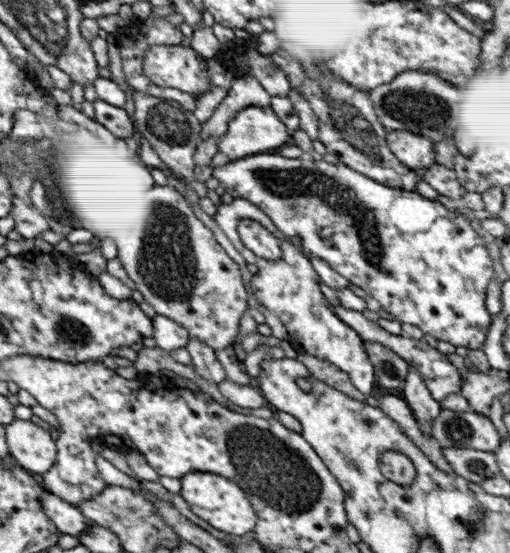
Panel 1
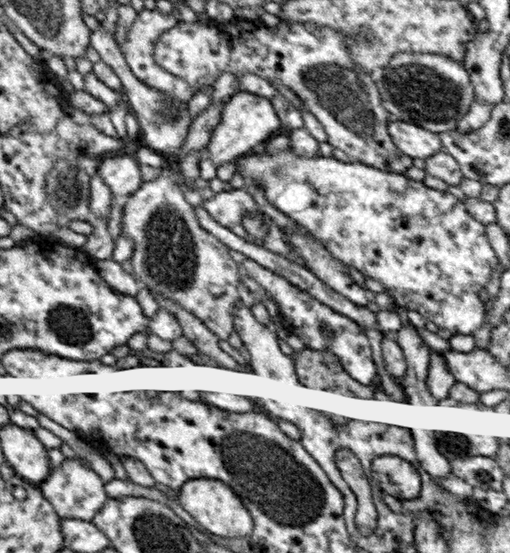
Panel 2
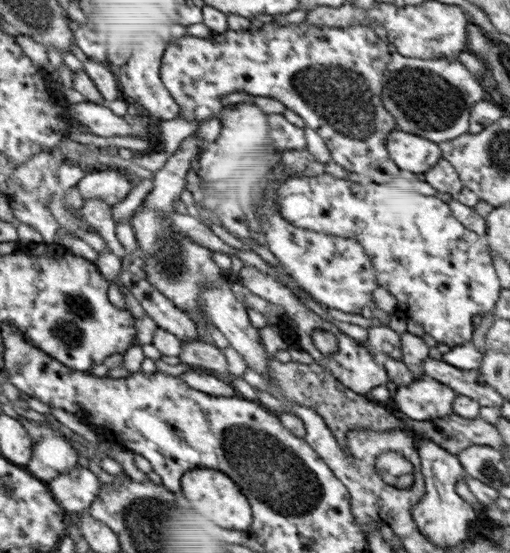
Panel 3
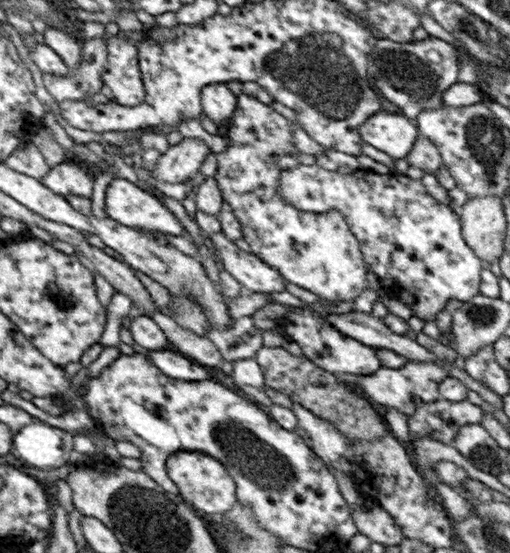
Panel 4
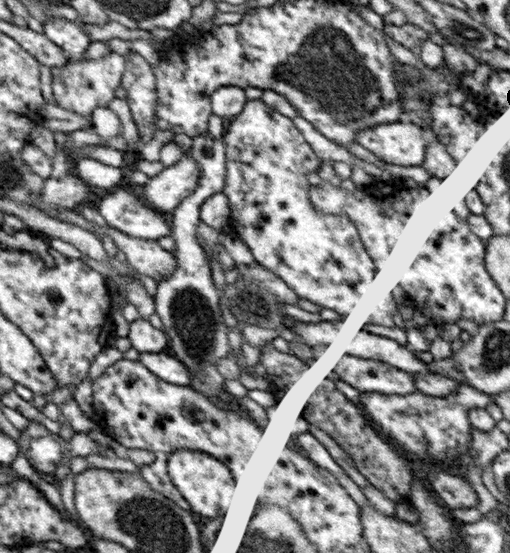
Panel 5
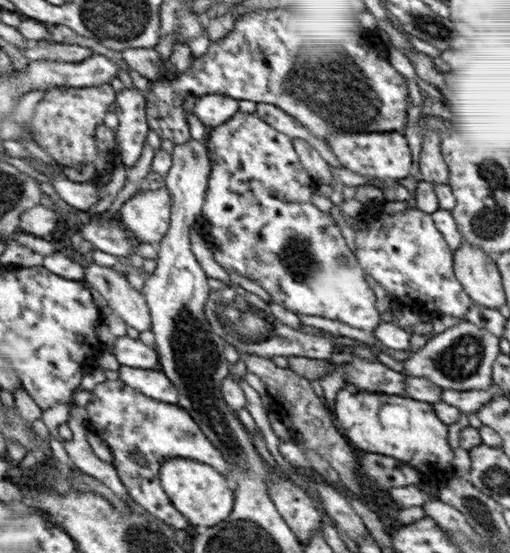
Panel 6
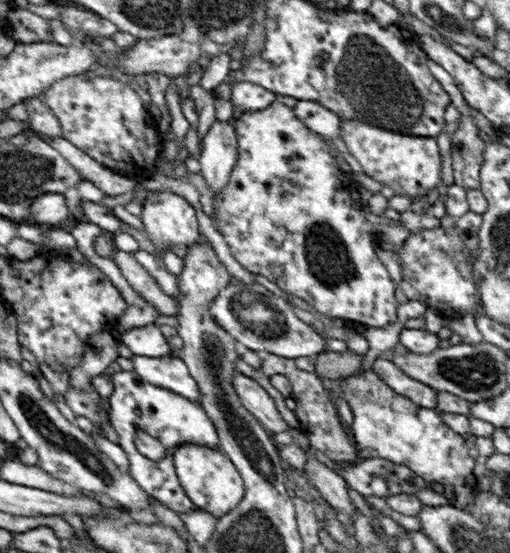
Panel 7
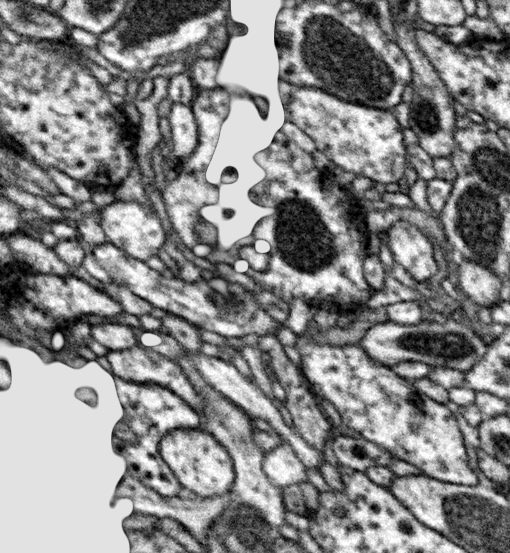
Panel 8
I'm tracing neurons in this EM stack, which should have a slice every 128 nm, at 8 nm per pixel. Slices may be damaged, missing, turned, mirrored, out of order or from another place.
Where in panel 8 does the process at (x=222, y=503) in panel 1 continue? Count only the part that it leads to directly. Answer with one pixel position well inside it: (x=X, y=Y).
(x=203, y=467)

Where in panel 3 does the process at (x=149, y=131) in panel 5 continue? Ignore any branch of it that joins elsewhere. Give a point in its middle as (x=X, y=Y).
(x=139, y=79)

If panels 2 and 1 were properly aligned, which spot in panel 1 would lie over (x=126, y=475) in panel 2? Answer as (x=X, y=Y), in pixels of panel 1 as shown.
(x=126, y=467)

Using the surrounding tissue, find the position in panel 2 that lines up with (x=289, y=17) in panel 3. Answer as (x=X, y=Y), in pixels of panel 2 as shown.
(x=290, y=4)

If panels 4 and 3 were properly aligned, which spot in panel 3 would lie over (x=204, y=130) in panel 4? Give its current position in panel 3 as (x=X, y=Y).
(x=225, y=143)

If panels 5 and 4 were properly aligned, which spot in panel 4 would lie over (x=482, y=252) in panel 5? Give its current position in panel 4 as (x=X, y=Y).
(x=452, y=226)

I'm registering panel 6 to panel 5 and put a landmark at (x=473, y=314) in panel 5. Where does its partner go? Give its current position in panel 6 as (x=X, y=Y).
(x=446, y=313)

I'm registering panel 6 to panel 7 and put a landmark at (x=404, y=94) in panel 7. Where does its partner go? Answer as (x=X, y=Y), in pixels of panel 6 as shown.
(x=367, y=89)

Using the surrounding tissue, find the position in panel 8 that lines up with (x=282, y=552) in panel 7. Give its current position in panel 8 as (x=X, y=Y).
(x=278, y=536)

